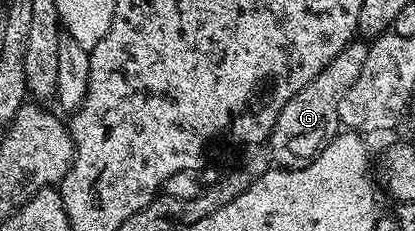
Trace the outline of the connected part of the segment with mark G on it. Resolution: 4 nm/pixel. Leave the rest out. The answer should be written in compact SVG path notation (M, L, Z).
M356 39L340 51L334 59L321 70L285 107L281 107L281 115L277 115L277 123L269 138L271 160L276 166L285 169L299 169L307 165L328 143L339 136L339 108L341 99L345 99L345 91L353 87L357 75L361 75L361 67L365 67L365 58L369 56L369 44L366 40Z

